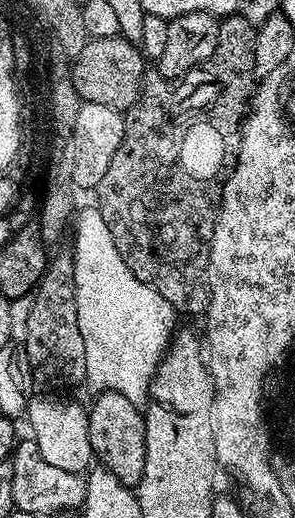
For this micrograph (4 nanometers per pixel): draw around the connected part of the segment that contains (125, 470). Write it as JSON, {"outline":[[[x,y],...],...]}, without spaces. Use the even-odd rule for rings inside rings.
{"outline":[[[101,391],[89,403],[87,420],[89,421],[89,441],[91,454],[102,466],[117,477],[126,487],[138,488],[141,473],[145,473],[145,421],[140,404],[129,401],[116,391]]]}

